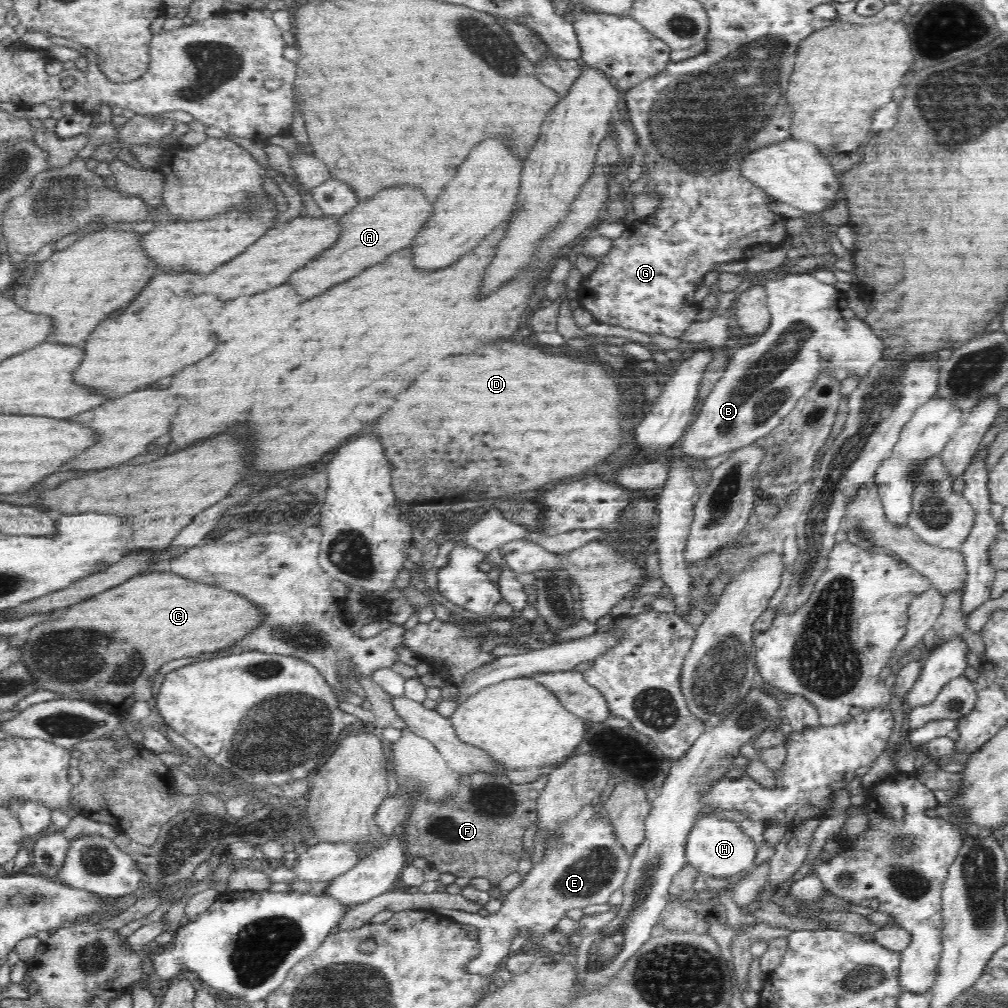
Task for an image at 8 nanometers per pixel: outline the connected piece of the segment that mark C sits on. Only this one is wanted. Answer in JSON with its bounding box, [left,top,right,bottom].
[20,572,260,717]

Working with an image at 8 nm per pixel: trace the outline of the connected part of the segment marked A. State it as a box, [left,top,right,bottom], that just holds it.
[288,186,432,298]

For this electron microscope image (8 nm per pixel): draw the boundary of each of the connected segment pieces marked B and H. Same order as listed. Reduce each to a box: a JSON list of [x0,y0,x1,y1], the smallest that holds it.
[[681,274,885,459],[685,812,756,878]]

